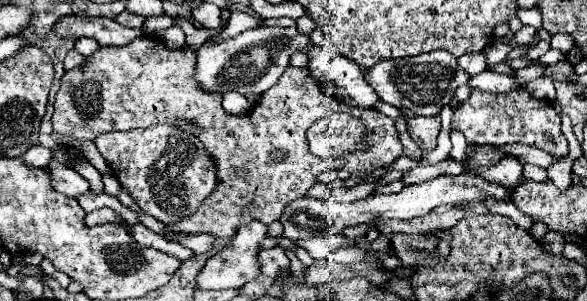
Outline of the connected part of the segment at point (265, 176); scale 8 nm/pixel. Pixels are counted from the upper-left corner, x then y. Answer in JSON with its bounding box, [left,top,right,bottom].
[53,35,351,239]

